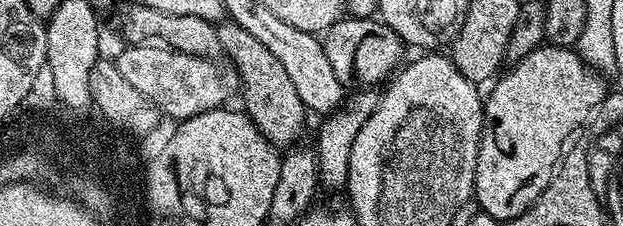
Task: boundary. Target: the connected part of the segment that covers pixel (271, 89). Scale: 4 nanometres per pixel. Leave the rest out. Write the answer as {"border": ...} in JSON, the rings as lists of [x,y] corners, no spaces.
{"border":[[[222,22],[217,25],[218,46],[223,53],[230,55],[229,63],[238,74],[240,81],[240,97],[242,96],[241,107],[244,109],[250,121],[258,127],[260,134],[269,144],[273,144],[279,150],[289,149],[297,145],[302,136],[302,127],[306,124],[308,110],[304,102],[300,102],[300,94],[296,94],[296,85],[292,78],[288,78],[284,66],[276,59],[276,54],[252,38],[244,26],[233,22]]]}

